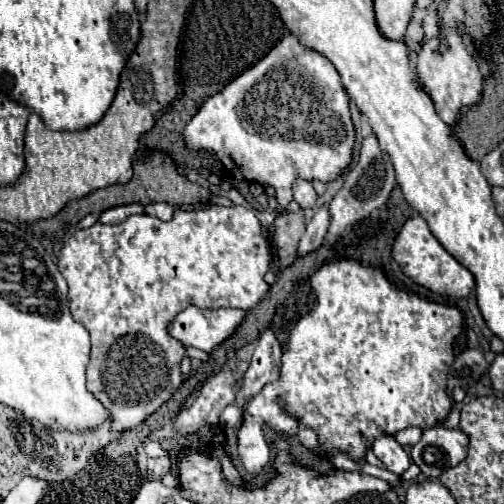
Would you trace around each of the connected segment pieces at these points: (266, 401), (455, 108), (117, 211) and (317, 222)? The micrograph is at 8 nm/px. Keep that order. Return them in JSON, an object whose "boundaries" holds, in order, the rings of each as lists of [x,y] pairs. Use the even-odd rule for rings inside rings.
{"boundaries":[[[[343,259],[343,261],[337,261],[337,263],[329,263],[329,265],[323,265],[317,273],[313,273],[311,277],[311,289],[317,293],[317,307],[307,313],[305,317],[301,317],[297,321],[297,325],[291,329],[289,333],[289,339],[283,347],[283,359],[281,359],[281,371],[279,371],[279,379],[273,381],[273,383],[267,383],[259,395],[255,395],[249,403],[247,403],[247,409],[245,409],[245,421],[241,425],[241,429],[237,431],[237,457],[243,465],[243,469],[257,477],[263,467],[271,461],[271,443],[265,439],[265,427],[273,429],[279,437],[293,437],[297,435],[299,431],[299,425],[303,423],[307,429],[315,431],[317,433],[317,439],[319,439],[319,445],[321,449],[325,451],[325,457],[331,459],[333,455],[337,453],[343,453],[347,455],[349,459],[357,461],[357,459],[365,459],[365,451],[371,449],[373,441],[381,435],[395,435],[397,431],[401,429],[407,429],[407,427],[421,427],[421,429],[427,429],[427,427],[433,427],[437,423],[441,423],[441,419],[445,419],[451,411],[451,397],[447,395],[447,371],[455,359],[453,355],[453,341],[455,337],[461,333],[463,329],[463,315],[457,307],[451,307],[451,305],[443,305],[443,303],[431,303],[427,299],[421,299],[419,295],[415,293],[407,293],[407,291],[401,291],[397,289],[387,277],[385,273],[375,267],[375,265],[363,265],[355,259]],[[279,399],[283,399],[285,407],[279,405]]],[[[459,23],[453,27],[441,27],[441,31],[423,45],[421,53],[417,55],[417,71],[419,71],[419,79],[425,87],[425,91],[431,95],[435,109],[439,111],[439,117],[445,123],[453,123],[463,105],[477,105],[481,99],[483,77],[479,73],[475,59],[469,55],[467,47],[463,43],[463,29]],[[441,37],[447,43],[445,53],[437,51],[437,43]]],[[[135,203],[135,205],[111,207],[111,209],[107,209],[105,213],[101,213],[101,215],[99,215],[99,223],[105,223],[105,225],[115,225],[115,223],[125,221],[129,215],[135,215],[135,213],[143,213],[143,207],[141,207],[139,203]]],[[[323,205],[323,207],[315,213],[315,217],[309,221],[307,231],[305,231],[305,235],[301,237],[299,247],[297,247],[297,251],[295,251],[295,259],[303,257],[303,255],[307,255],[307,253],[317,251],[317,249],[321,247],[321,243],[323,243],[323,237],[325,237],[325,233],[327,233],[327,227],[329,227],[329,211],[327,211],[327,205]]]]}

